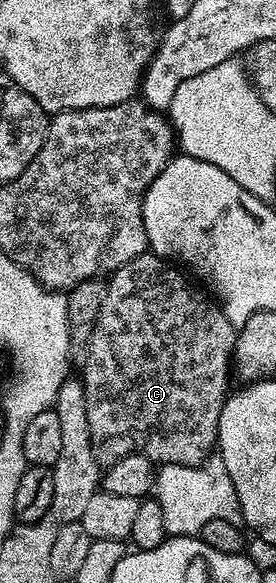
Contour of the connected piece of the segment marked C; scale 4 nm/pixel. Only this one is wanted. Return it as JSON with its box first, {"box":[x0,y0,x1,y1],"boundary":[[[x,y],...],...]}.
{"box":[83,252,237,467],"boundary":[[[146,252],[135,256],[135,260],[131,260],[114,270],[108,279],[103,304],[99,308],[97,323],[89,337],[89,345],[84,351],[84,354],[86,353],[85,374],[83,373],[85,399],[87,400],[87,424],[91,432],[91,444],[95,452],[95,460],[102,467],[110,466],[115,460],[123,460],[123,456],[131,456],[132,454],[147,456],[154,464],[161,466],[197,466],[214,453],[217,444],[219,416],[225,399],[231,393],[229,374],[231,378],[231,367],[234,365],[233,345],[237,342],[237,330],[234,323],[227,320],[227,316],[220,305],[213,300],[208,302],[180,272],[182,273],[176,265],[170,264],[164,257]]]}

